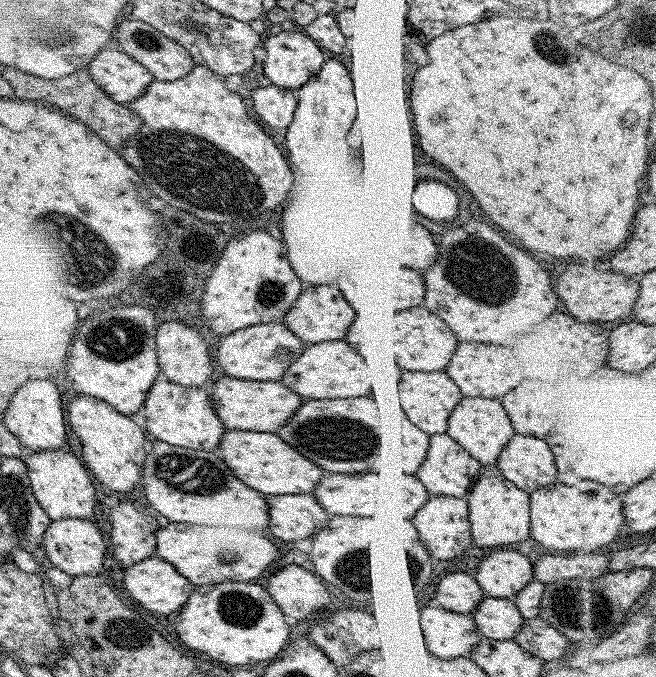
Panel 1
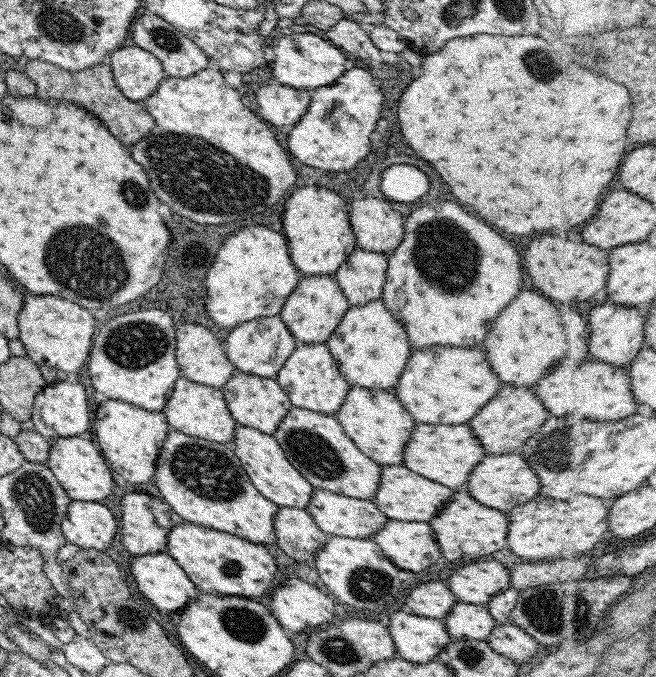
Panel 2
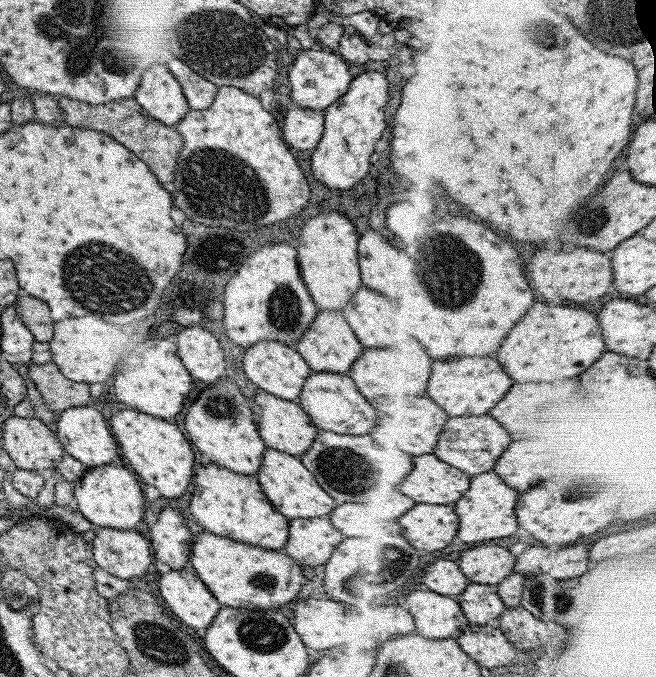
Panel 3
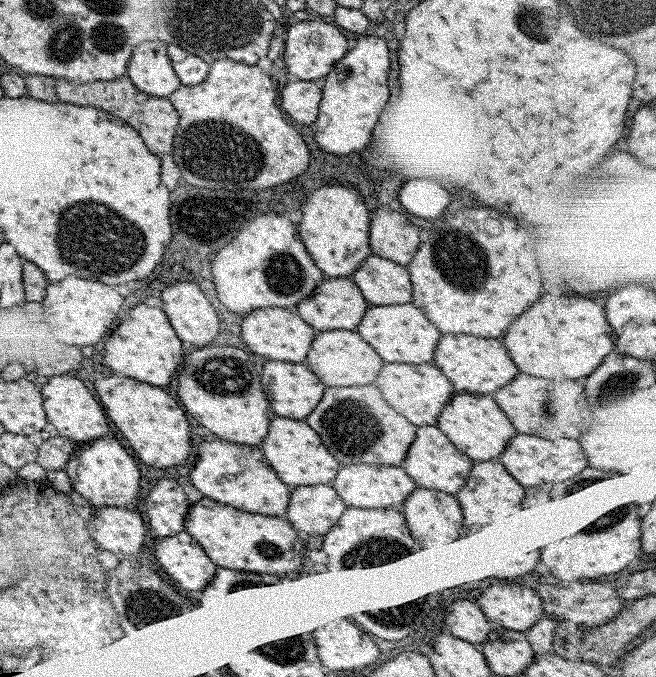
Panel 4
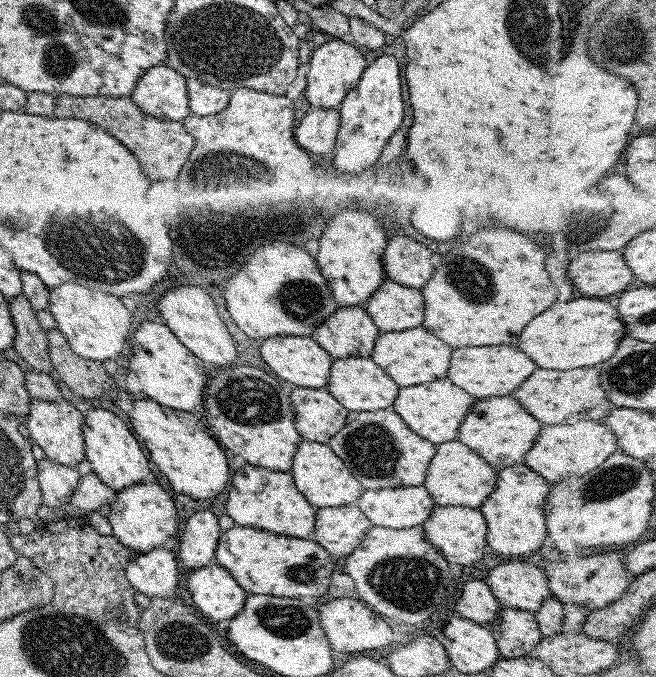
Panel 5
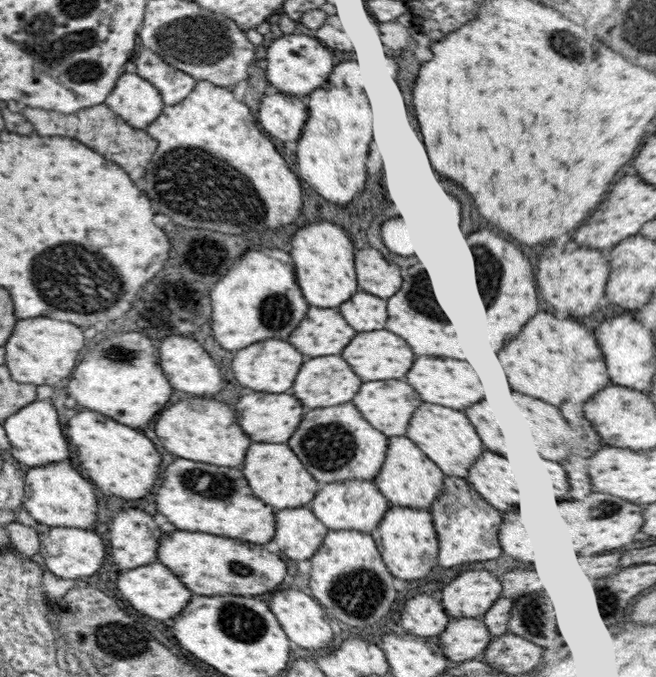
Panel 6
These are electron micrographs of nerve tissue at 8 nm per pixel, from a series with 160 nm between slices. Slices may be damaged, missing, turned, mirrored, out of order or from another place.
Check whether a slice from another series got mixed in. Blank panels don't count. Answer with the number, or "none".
none

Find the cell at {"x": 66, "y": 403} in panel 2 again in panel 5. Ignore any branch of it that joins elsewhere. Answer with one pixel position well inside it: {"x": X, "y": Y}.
{"x": 114, "y": 455}

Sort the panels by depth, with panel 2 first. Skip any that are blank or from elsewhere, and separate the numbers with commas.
2, 1, 6, 3, 4, 5

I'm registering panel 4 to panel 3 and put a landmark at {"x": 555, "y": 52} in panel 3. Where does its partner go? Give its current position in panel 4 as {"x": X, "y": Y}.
{"x": 546, "y": 46}

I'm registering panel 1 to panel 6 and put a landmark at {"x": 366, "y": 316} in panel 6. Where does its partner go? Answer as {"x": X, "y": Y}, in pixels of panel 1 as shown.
{"x": 406, "y": 296}

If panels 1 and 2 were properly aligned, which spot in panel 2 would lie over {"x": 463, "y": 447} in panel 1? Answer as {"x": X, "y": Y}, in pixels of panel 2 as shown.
{"x": 433, "y": 479}

